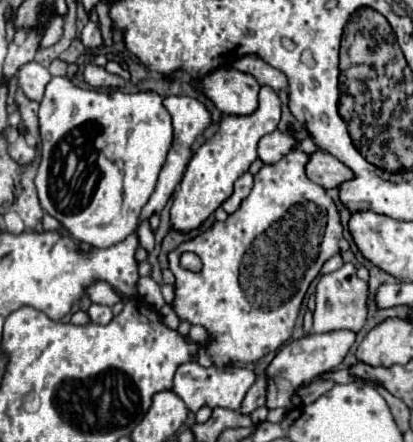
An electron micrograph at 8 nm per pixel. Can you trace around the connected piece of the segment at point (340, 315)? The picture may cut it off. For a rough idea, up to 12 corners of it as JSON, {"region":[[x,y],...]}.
{"region":[[354,264],[324,274],[314,332],[360,332],[368,282]]}

